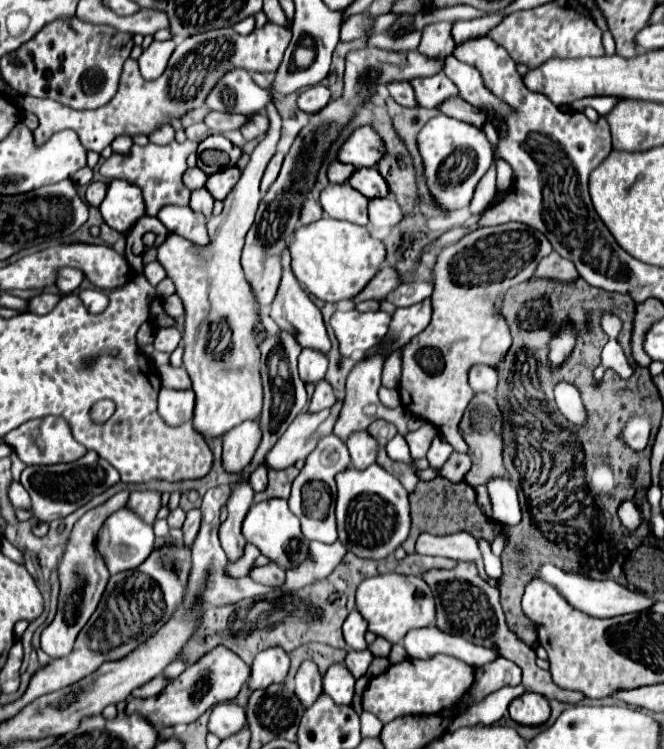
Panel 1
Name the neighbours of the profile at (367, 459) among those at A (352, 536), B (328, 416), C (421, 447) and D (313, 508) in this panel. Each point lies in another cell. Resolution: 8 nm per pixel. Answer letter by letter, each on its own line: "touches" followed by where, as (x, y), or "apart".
A: touches (362, 469)
B: apart
C: apart
D: touches (348, 453)

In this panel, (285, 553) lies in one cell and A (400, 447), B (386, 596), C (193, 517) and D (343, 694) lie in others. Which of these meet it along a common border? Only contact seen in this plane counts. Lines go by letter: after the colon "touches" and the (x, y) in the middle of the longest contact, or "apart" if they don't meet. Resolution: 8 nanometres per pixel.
A: apart
B: apart
C: apart
D: apart

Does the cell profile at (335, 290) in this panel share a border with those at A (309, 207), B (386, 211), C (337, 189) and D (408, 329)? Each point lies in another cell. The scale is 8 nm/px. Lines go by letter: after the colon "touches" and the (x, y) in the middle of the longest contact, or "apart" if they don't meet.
A: touches (311, 222)
B: touches (372, 236)
C: touches (346, 220)
D: apart

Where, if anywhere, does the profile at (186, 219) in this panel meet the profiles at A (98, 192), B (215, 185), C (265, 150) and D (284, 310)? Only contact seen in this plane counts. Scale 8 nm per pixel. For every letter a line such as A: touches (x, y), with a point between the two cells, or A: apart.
A: apart
B: apart
C: touches (194, 242)
D: apart

